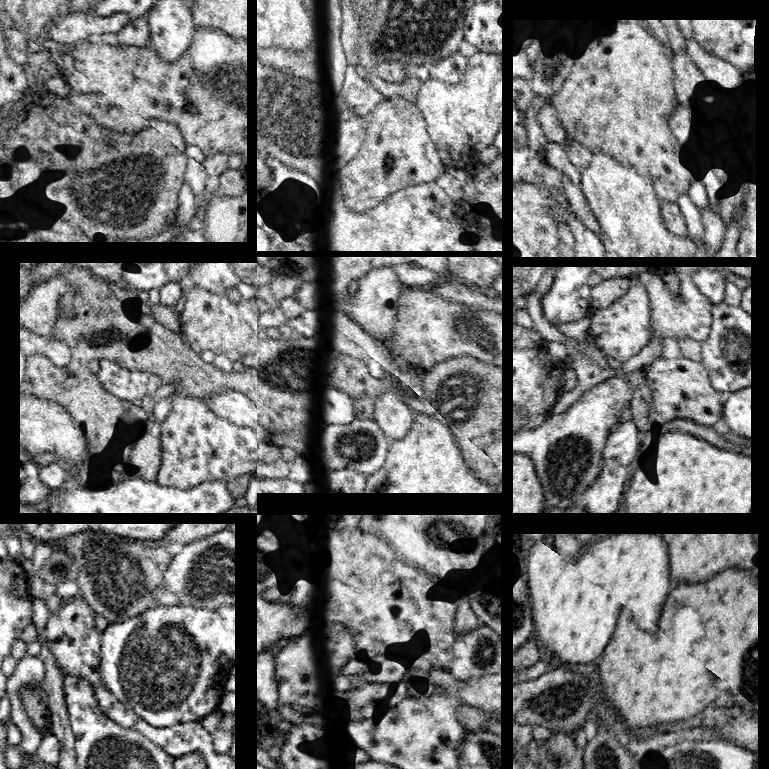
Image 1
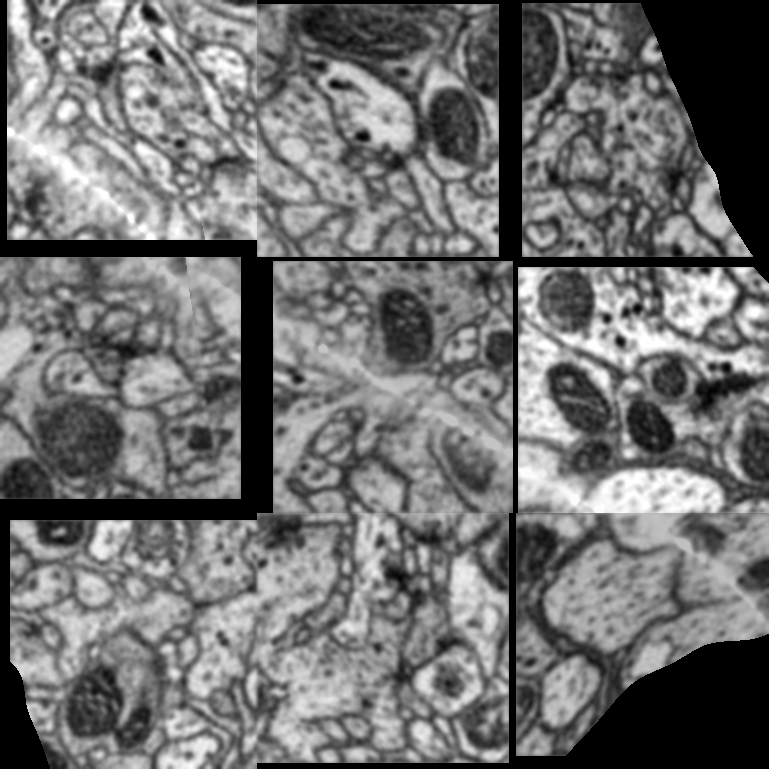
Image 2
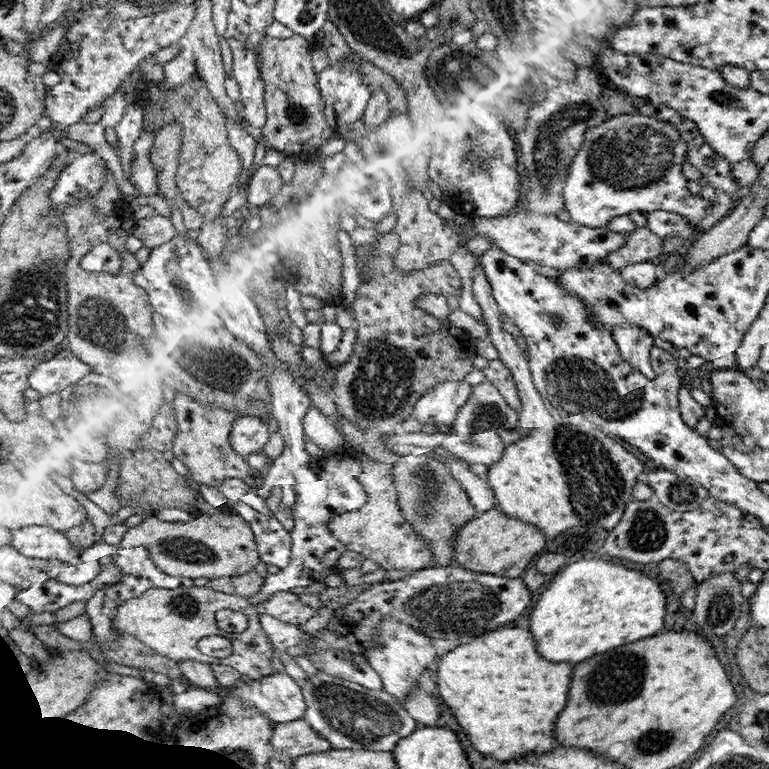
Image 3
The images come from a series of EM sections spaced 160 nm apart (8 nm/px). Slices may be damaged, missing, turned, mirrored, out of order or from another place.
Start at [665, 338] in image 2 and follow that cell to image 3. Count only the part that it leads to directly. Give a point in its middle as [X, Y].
[596, 397]

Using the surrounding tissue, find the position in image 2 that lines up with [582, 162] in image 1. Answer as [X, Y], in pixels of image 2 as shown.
[283, 713]

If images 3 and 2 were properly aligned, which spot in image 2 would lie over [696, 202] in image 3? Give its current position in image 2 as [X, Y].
[582, 69]

